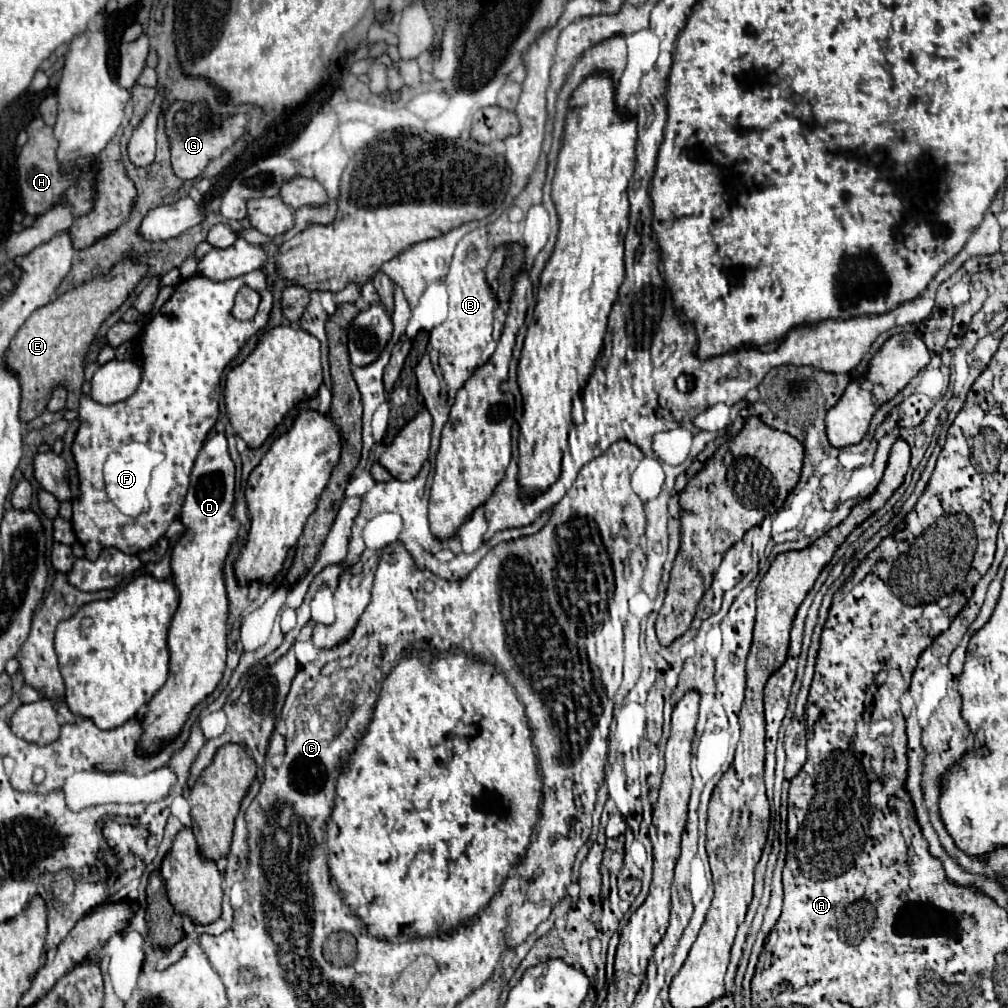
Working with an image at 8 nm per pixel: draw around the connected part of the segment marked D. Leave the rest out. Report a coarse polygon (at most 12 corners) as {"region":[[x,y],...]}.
{"region":[[224,433],[192,467],[172,551],[180,605],[144,747],[172,743],[226,667],[238,537]]}

